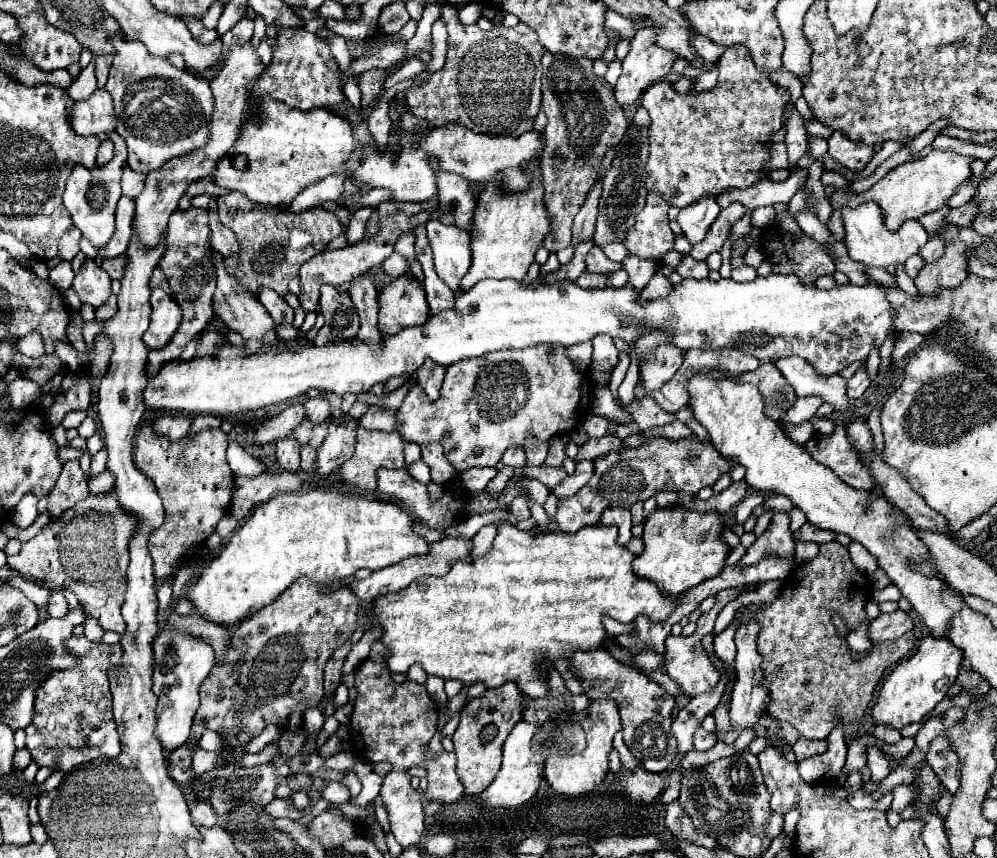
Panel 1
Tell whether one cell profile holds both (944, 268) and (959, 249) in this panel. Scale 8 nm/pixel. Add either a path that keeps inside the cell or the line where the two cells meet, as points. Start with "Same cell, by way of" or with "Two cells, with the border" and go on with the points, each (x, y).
Same cell, by way of (951, 258)

